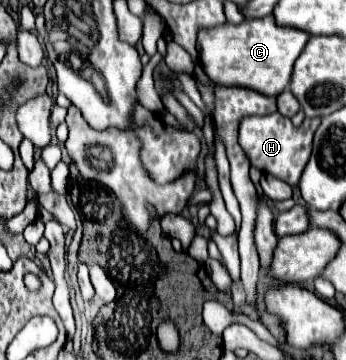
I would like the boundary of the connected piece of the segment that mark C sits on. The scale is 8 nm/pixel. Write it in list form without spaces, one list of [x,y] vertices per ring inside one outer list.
[[[264,16],[246,18],[238,26],[226,22],[222,28],[200,30],[198,52],[200,64],[212,82],[244,86],[266,96],[278,96],[278,92],[288,88],[294,60],[302,54],[308,40],[308,32],[302,32],[300,28],[282,28],[276,24],[274,16]]]

